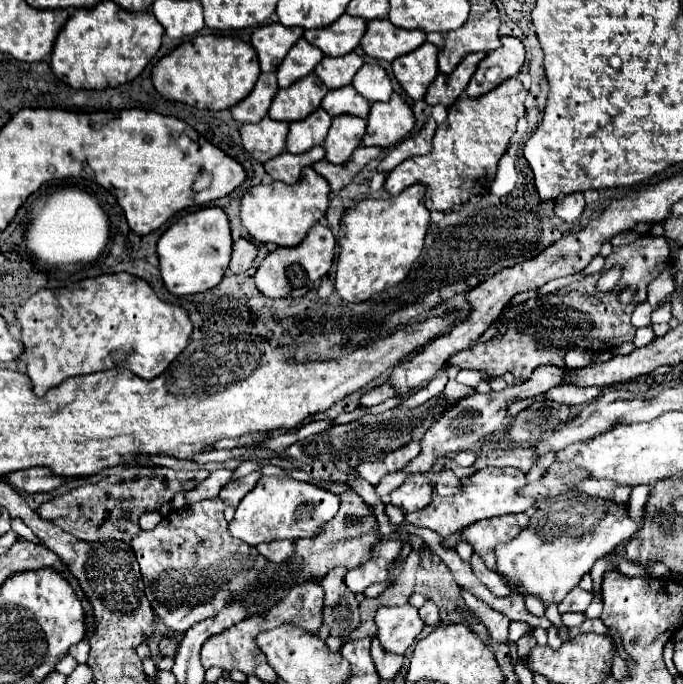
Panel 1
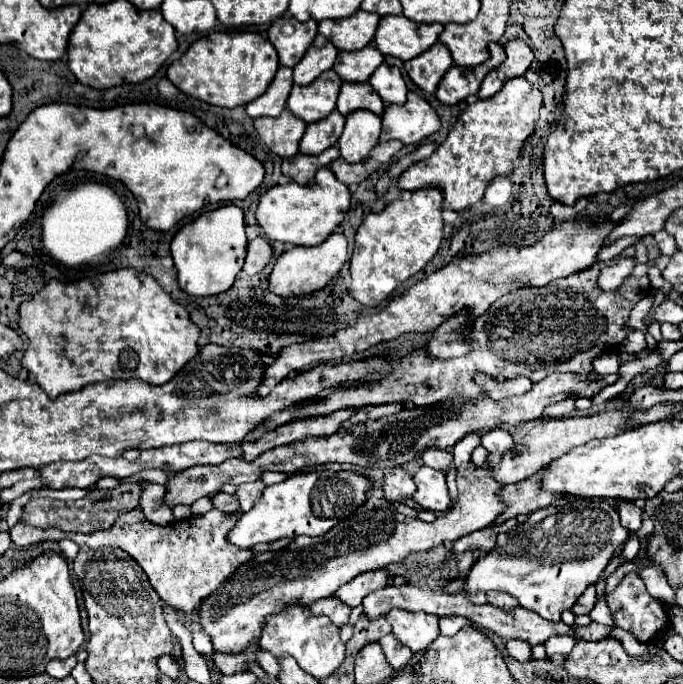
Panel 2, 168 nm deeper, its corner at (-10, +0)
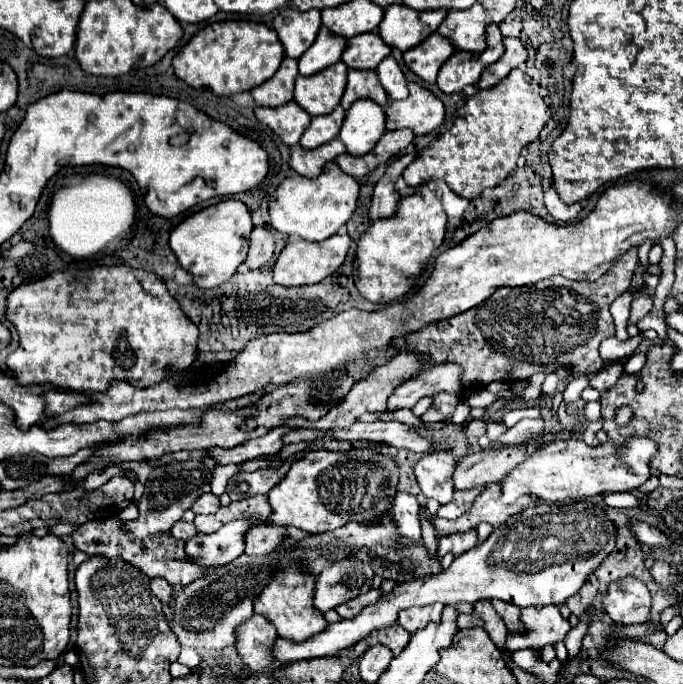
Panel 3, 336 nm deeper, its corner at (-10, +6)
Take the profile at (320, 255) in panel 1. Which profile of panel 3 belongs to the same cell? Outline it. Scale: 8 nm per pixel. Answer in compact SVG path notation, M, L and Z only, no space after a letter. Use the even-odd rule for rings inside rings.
M340 233L326 239L326 243L310 243L310 241L294 239L278 255L278 261L274 265L274 281L278 285L284 285L284 287L320 283L322 279L326 279L328 275L338 271L338 267L344 263L344 257L346 257L348 249L350 249L350 237L340 235Z

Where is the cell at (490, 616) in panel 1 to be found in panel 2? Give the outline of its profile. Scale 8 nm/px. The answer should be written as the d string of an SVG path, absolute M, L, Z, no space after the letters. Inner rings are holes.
M506 639L506 651L516 657L518 661L530 659L530 643L520 641L520 639Z

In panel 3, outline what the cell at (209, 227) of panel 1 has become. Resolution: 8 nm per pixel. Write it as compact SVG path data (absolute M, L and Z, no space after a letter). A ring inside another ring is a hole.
M228 199L188 215L178 227L174 227L170 233L170 249L176 253L180 265L194 275L198 287L212 289L228 281L246 259L250 233L250 209L242 201Z

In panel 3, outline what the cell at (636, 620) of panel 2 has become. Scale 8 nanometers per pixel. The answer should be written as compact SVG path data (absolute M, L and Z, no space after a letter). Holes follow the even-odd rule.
M624 577L610 585L604 609L620 625L646 623L650 617L650 591L642 581Z

